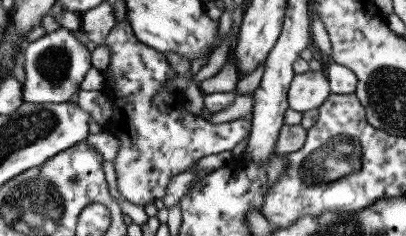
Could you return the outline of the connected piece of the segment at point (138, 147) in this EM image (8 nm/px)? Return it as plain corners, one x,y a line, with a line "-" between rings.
127,19
113,25
103,45
109,47
109,61
100,65
102,91
111,102
111,108
119,109
123,115
123,139
118,143
112,167
116,188
127,202
143,206
154,202
155,198
162,199
170,175
187,171
202,157
231,152
239,141
248,139
249,120
239,118
215,125
185,111
182,95
164,90
164,83
178,76
167,65
163,54
135,39

